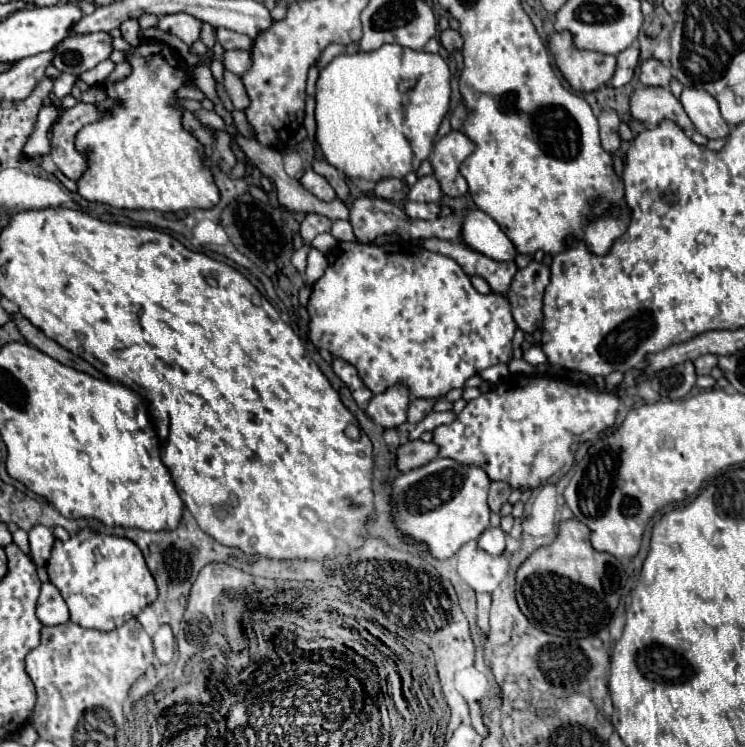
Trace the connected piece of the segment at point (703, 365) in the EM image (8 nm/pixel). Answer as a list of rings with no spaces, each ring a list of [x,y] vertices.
[[[701,355],[693,363],[695,363],[695,369],[697,369],[697,375],[709,375],[711,369],[717,365],[717,355]]]

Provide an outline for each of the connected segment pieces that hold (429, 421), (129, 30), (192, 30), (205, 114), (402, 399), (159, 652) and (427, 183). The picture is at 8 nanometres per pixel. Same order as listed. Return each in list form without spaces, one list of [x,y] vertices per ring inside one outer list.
[[[433,411],[433,413],[429,413],[421,423],[417,423],[417,427],[409,433],[409,439],[419,439],[421,433],[425,433],[425,431],[433,431],[435,427],[445,425],[445,423],[451,423],[453,419],[455,419],[455,413],[453,413],[453,411],[445,411],[445,413],[437,413],[437,411]]]
[[[128,19],[120,25],[122,37],[125,37],[132,47],[137,47],[140,44],[139,29],[140,26],[137,19]]]
[[[173,13],[173,15],[159,17],[157,29],[167,31],[167,33],[179,37],[181,41],[185,41],[187,45],[191,45],[193,41],[199,39],[201,21],[195,19],[193,15],[187,15],[187,13]]]
[[[200,109],[199,115],[196,115],[196,117],[203,125],[216,128],[217,130],[223,130],[225,128],[224,120],[214,111]]]
[[[395,385],[385,393],[375,395],[367,405],[367,415],[381,427],[399,427],[405,423],[409,391],[405,385]]]
[[[161,625],[161,629],[153,635],[153,645],[155,645],[155,655],[159,657],[161,663],[169,663],[173,659],[175,637],[169,625]]]
[[[433,175],[417,179],[417,183],[411,187],[411,191],[407,195],[409,201],[419,201],[419,203],[437,203],[437,201],[441,201],[441,197],[443,197],[443,193]]]

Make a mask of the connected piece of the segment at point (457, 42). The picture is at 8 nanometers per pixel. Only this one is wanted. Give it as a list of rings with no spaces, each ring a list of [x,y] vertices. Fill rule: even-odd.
[[[445,29],[445,31],[441,31],[441,37],[439,37],[439,41],[441,41],[441,45],[443,45],[447,51],[461,49],[461,45],[463,45],[463,39],[461,39],[461,35],[459,35],[457,31],[453,31],[453,29]]]

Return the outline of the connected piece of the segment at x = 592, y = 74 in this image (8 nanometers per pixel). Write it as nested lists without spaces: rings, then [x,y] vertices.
[[[549,33],[549,49],[557,55],[557,67],[575,91],[595,91],[613,77],[615,57],[575,49],[569,33]]]

